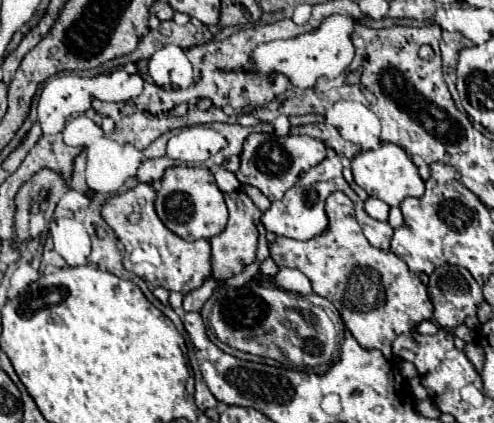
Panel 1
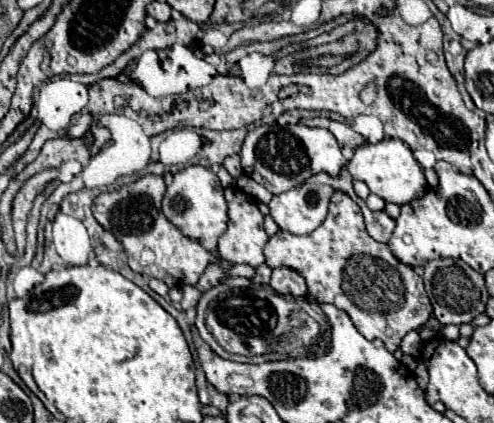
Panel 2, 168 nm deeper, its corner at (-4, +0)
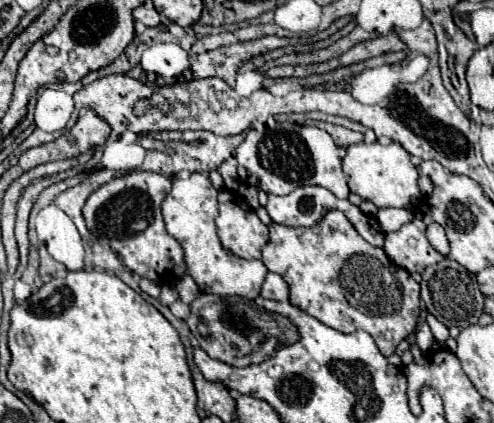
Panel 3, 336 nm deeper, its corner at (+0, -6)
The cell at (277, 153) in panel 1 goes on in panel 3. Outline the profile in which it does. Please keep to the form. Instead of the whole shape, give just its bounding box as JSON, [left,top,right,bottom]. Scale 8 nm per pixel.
[236,122,350,198]

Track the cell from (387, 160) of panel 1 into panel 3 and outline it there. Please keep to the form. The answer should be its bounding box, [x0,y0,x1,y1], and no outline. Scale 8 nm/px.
[342,142,420,210]

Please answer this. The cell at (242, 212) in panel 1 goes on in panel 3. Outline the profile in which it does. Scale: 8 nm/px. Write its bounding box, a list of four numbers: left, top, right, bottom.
[216,190,268,258]

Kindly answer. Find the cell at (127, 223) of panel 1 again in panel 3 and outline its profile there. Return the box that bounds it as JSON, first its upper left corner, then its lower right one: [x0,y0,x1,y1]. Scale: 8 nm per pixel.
[84,170,184,286]

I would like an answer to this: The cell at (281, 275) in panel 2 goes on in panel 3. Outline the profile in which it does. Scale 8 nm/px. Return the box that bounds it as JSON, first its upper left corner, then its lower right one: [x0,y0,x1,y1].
[260,272,288,302]

